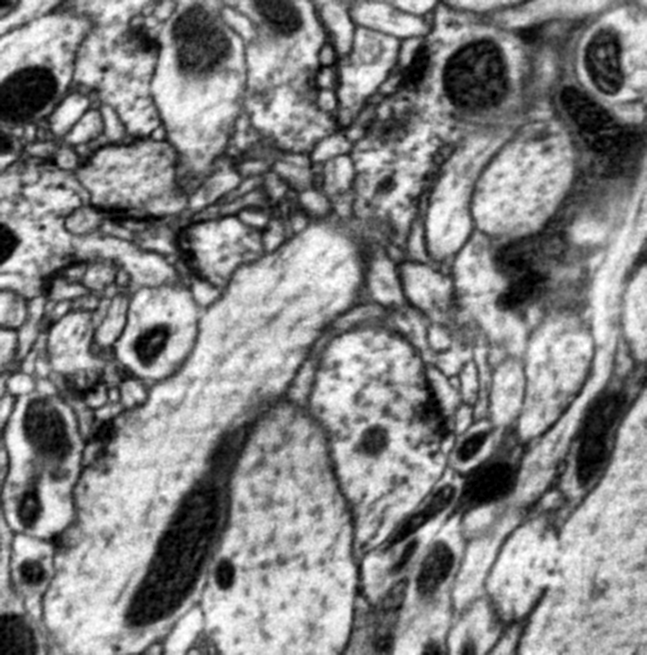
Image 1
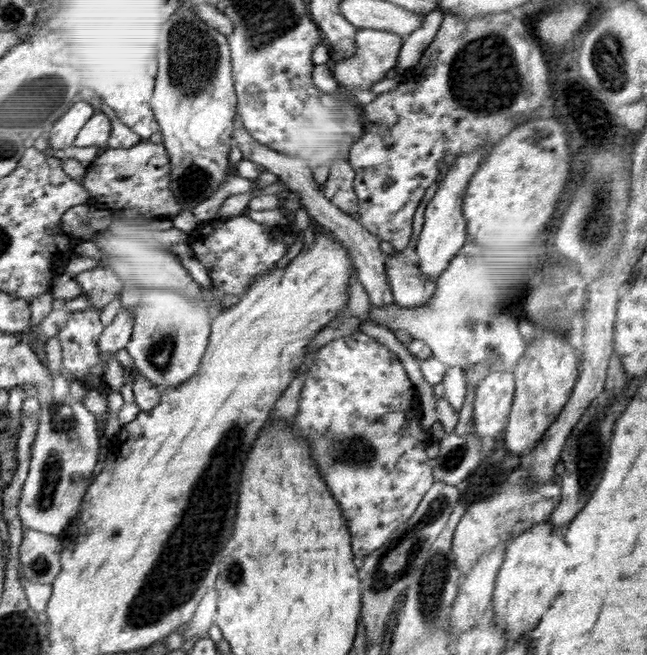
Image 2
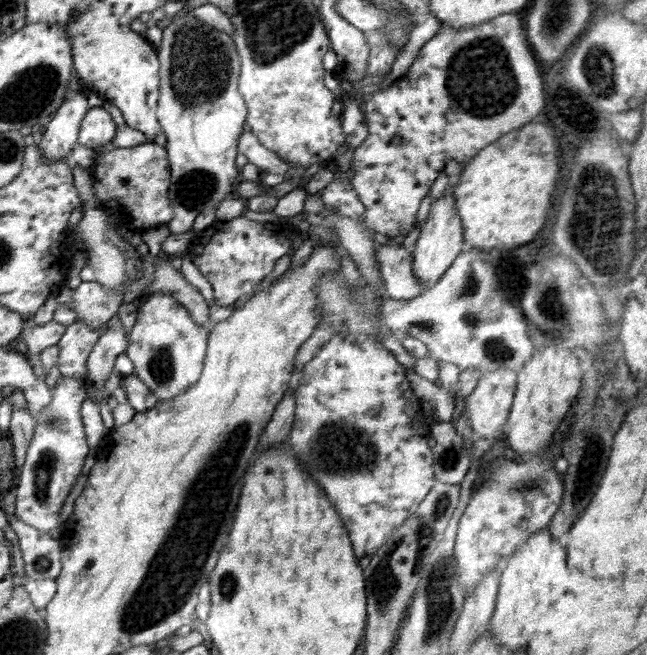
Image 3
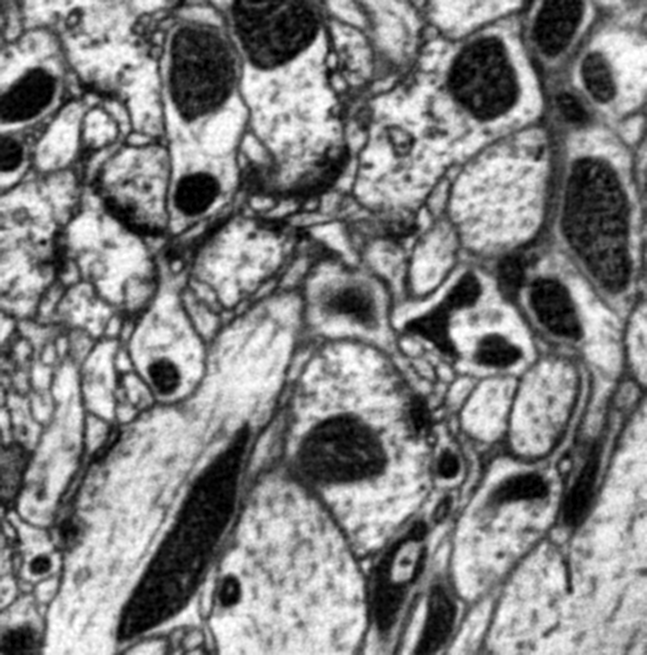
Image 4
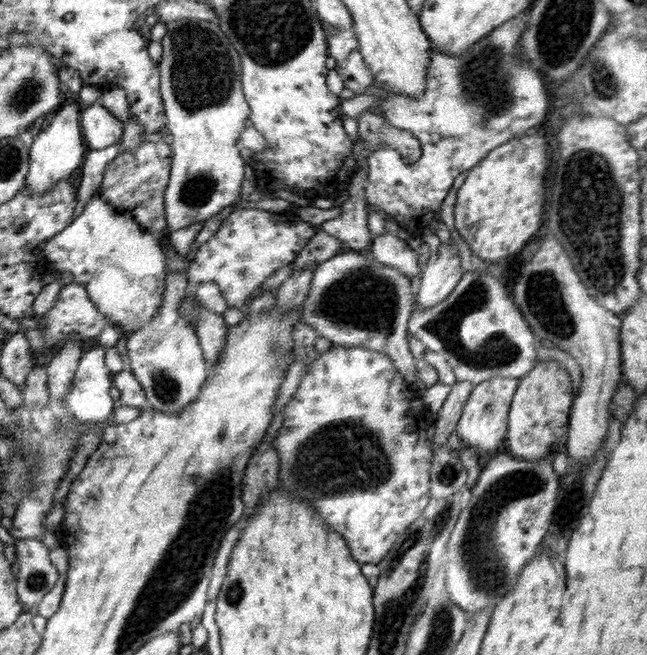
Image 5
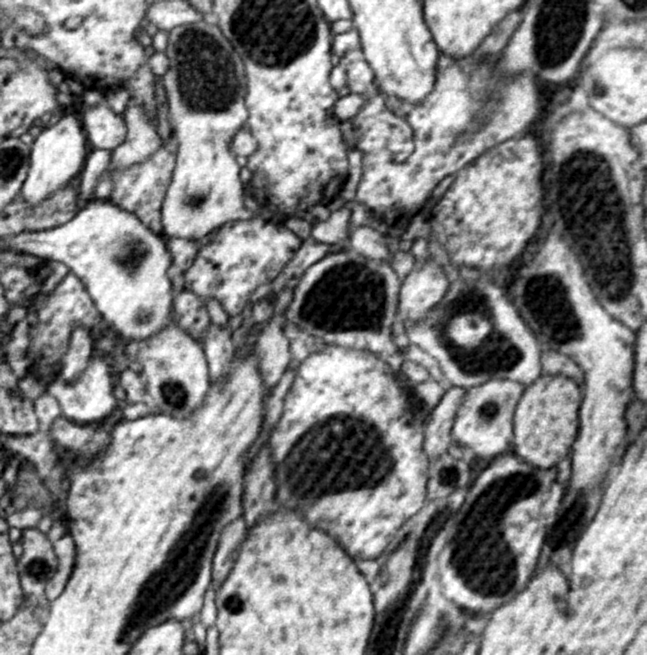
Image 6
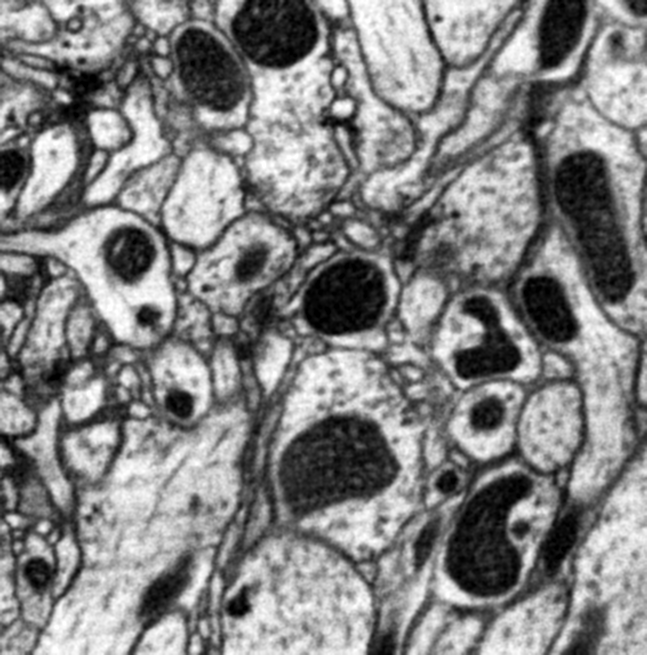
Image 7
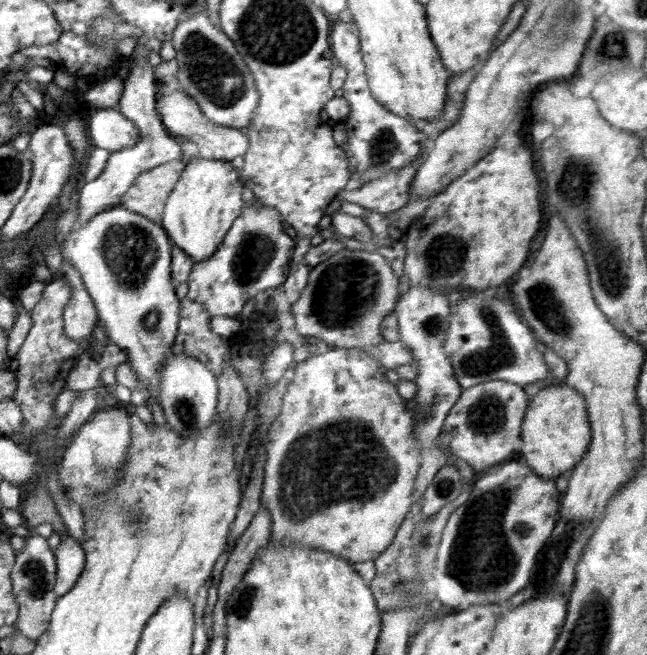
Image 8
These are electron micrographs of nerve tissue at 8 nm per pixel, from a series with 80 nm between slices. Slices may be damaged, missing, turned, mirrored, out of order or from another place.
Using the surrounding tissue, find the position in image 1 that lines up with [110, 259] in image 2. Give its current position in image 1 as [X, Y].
[109, 261]

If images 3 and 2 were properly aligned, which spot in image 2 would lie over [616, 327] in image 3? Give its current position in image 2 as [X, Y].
[613, 331]

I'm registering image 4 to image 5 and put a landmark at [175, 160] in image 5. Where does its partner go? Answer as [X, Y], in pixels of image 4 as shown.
[175, 165]

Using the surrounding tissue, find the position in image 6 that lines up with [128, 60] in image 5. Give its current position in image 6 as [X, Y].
[130, 65]

